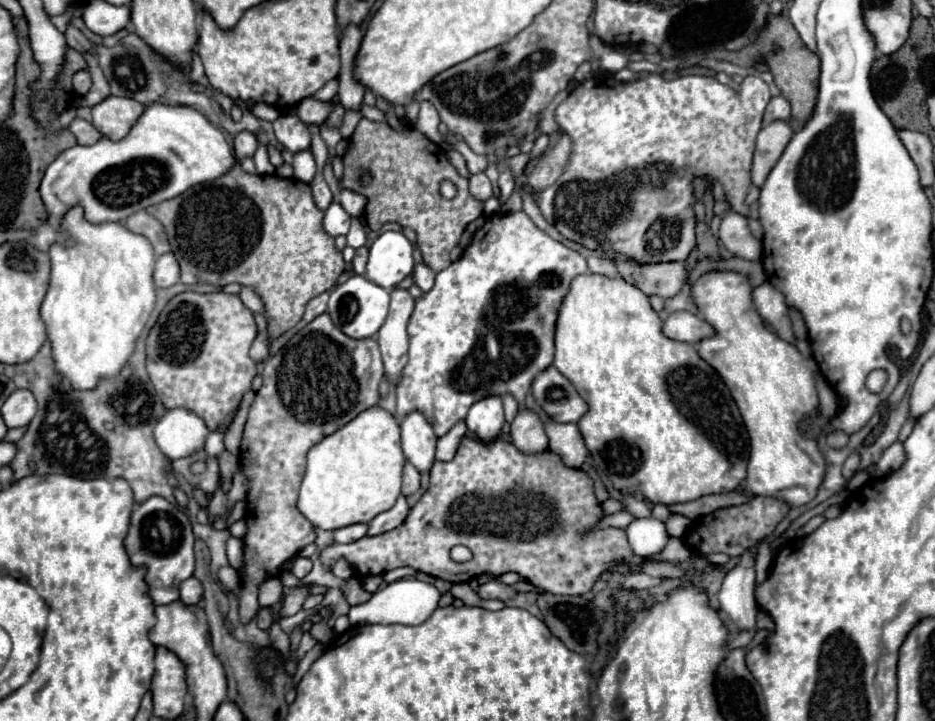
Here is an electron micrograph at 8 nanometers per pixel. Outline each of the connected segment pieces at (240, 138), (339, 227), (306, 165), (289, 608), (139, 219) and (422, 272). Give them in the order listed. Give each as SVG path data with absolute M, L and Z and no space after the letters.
M241 131L241 133L237 133L237 135L235 135L235 143L233 143L237 159L251 157L251 155L257 151L257 145L259 145L259 141L257 141L257 135L255 135L255 133L251 133L251 131Z
M331 203L327 207L325 217L323 217L323 229L327 235L331 235L331 237L347 235L349 223L351 223L351 217L347 215L347 211L339 203Z
M311 149L295 153L295 157L293 157L293 169L295 169L295 179L299 179L303 183L311 183L313 181L317 167L315 167L315 159L313 159Z
M299 585L293 589L285 589L285 599L281 605L281 617L295 615L303 607L305 599L309 597L309 589L311 589L311 585Z
M145 209L143 211L137 211L133 213L131 217L127 217L125 225L133 231L133 233L139 233L139 235L145 235L153 247L155 247L155 255L163 255L169 251L169 241L167 241L167 235L163 231L163 225L151 217Z
M415 265L415 271L413 271L413 279L415 279L415 285L427 293L431 287L433 287L433 281L435 281L435 273L427 267L427 265Z

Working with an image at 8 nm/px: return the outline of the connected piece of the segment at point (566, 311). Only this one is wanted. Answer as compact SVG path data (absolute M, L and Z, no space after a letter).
M585 273L579 275L571 281L567 295L563 297L561 309L559 309L559 317L555 323L555 359L553 359L553 367L559 369L559 373L563 373L563 377L567 377L577 393L587 401L589 405L589 413L579 421L579 429L581 435L585 439L585 445L593 457L593 463L597 469L605 469L609 479L613 481L613 485L621 491L621 493L635 493L641 491L645 495L645 499L649 499L651 503L687 503L687 501L695 501L703 495L709 493L729 493L735 491L741 481L745 479L745 469L747 469L747 461L749 461L749 435L747 429L743 425L743 419L739 415L739 409L727 389L727 385L723 383L721 375L709 365L705 363L695 345L691 343L681 343L681 341L673 341L669 337L663 335L663 323L659 319L659 315L651 309L649 305L649 297L635 289L633 285L629 285L627 281L623 281L623 277L603 277L603 275L595 275L595 273Z

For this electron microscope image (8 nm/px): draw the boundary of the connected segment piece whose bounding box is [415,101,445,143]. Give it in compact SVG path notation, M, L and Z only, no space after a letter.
M423 101L421 103L421 113L419 113L419 119L415 123L415 129L419 129L421 133L425 133L433 143L443 143L443 135L439 133L439 113L437 109L429 103L429 101Z

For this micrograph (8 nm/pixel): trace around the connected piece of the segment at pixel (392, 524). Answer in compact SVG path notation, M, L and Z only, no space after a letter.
M401 495L401 497L397 499L397 503L393 505L393 509L389 509L389 511L385 511L385 513L379 513L379 515L367 525L367 527L369 527L367 535L373 537L373 535L381 535L381 533L385 533L385 531L391 531L391 529L399 527L399 525L405 521L407 513L409 513L407 499Z

